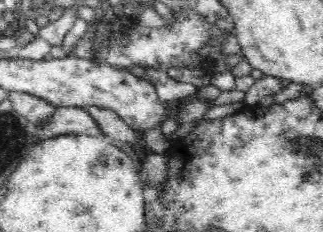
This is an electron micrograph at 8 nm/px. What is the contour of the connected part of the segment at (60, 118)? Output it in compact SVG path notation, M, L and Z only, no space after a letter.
M56 107L55 115L43 126L37 127L39 138L55 138L67 134L102 136L102 130L85 108Z

